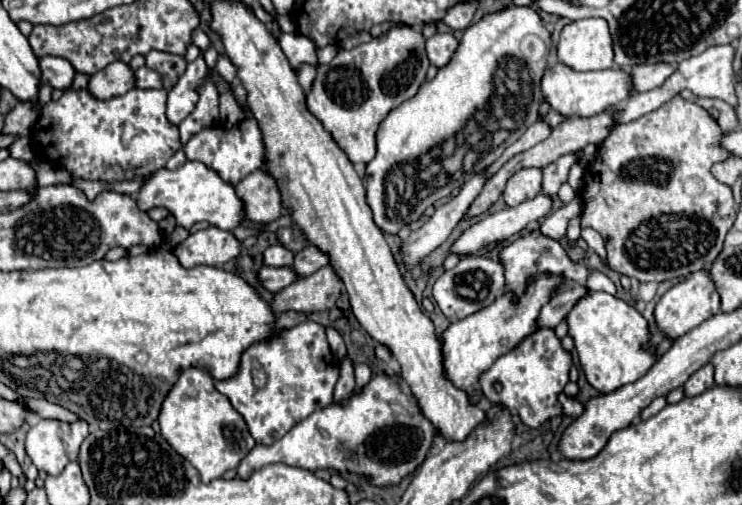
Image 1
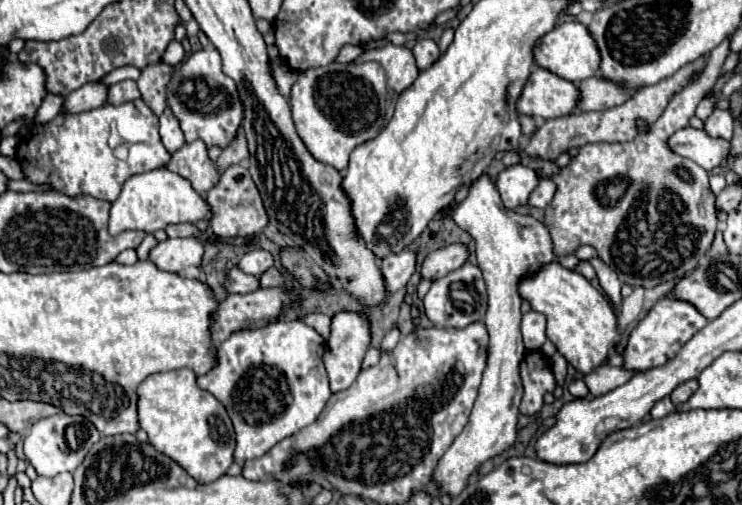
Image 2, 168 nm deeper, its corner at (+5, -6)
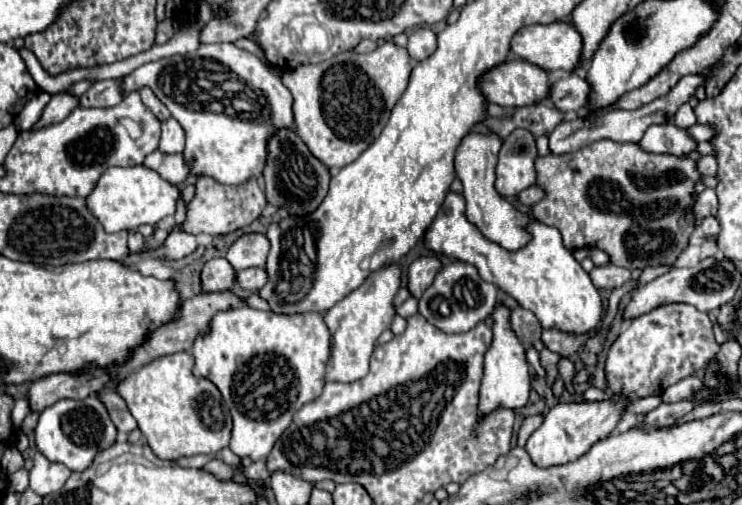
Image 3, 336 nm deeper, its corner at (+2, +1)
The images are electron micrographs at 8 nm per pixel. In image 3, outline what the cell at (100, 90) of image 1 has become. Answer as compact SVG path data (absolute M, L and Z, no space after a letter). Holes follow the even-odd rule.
M69 90L59 92L59 94L53 94L51 96L51 102L43 110L41 120L33 128L43 128L47 124L55 124L59 120L65 120L77 106L79 106L79 98L73 96Z

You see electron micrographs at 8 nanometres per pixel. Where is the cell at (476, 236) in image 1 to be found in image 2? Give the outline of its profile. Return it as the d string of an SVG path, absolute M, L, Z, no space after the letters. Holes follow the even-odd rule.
M454 243L444 249L438 249L430 255L426 255L426 259L420 267L420 279L428 279L428 281L442 279L450 271L464 265L466 257L468 257L468 249L462 243Z

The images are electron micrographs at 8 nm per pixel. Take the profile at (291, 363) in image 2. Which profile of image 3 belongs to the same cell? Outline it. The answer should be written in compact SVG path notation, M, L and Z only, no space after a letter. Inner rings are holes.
M249 306L227 310L215 314L211 320L211 330L205 336L199 336L193 344L195 358L195 376L211 380L219 392L223 394L225 404L229 406L233 418L231 432L231 452L239 458L265 460L271 452L275 440L287 430L291 418L299 408L317 400L325 388L325 366L329 360L329 344L331 334L325 326L321 312L305 312L305 314L275 314L261 312Z

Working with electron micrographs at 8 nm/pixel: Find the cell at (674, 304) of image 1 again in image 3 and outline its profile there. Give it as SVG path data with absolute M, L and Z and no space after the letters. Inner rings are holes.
M663 304L647 314L633 318L633 322L613 342L605 372L611 392L621 392L629 400L649 394L663 394L663 388L697 374L719 352L713 338L711 320L691 304Z

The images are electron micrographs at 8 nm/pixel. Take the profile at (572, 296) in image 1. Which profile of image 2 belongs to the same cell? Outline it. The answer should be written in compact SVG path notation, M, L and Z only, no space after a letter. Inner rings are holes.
M528 311L522 315L522 337L524 337L524 345L528 351L538 351L544 341L546 341L546 317L536 313L536 311Z

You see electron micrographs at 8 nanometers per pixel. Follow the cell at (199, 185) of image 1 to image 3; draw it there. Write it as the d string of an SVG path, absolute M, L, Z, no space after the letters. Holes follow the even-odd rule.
M147 166L131 168L107 168L95 186L95 192L87 196L87 204L93 216L103 224L105 232L137 230L141 224L155 226L165 216L173 216L181 192L175 184L163 180L155 170Z

